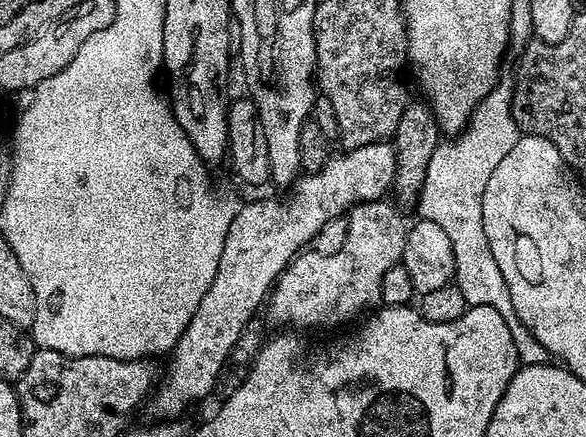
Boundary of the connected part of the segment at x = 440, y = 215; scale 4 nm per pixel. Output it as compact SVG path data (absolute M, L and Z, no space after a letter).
M497 81L489 89L486 97L480 99L476 106L472 107L472 114L464 123L464 129L455 135L456 142L441 141L430 156L430 162L426 164L426 180L420 189L420 197L416 199L415 209L420 209L419 217L425 222L438 224L446 237L450 239L450 248L454 248L454 285L466 296L469 306L485 306L494 308L498 316L506 323L506 329L510 331L510 337L514 339L514 352L518 352L520 366L533 366L548 362L550 355L542 344L528 331L526 324L518 320L514 312L514 304L510 300L510 288L506 288L506 280L502 280L502 268L498 268L498 260L494 260L494 252L490 252L490 240L486 240L486 232L482 228L482 192L486 192L486 180L490 180L490 172L498 168L502 156L514 148L514 144L522 136L522 131L512 118L512 88L511 81Z

